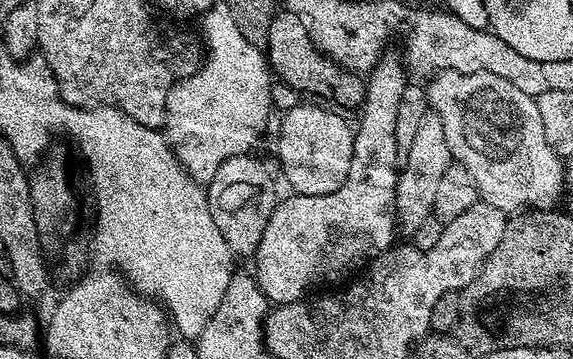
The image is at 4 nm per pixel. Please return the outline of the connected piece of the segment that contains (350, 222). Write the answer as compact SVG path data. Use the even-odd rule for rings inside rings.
M386 52L367 74L365 98L353 130L354 155L351 156L350 171L343 185L327 195L306 197L289 195L286 201L285 198L278 200L271 219L267 219L267 227L263 227L263 239L259 239L259 247L255 254L257 286L265 292L266 299L274 306L290 305L308 298L312 294L309 292L319 288L320 285L336 286L333 285L336 281L349 276L352 278L358 270L368 266L369 262L376 259L378 255L393 248L395 244L393 232L396 234L399 229L395 207L399 172L395 123L399 119L399 99L403 95L406 84L407 70L402 58L398 54L396 57L395 54Z

